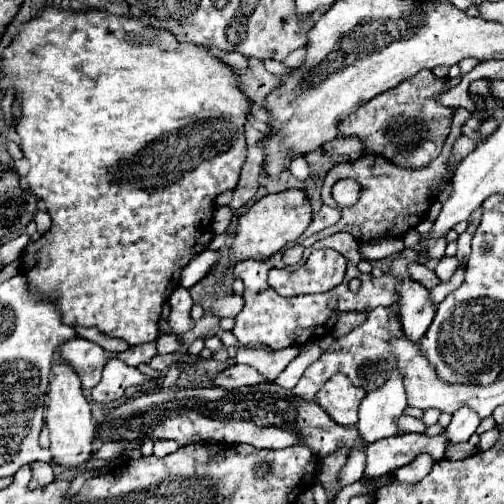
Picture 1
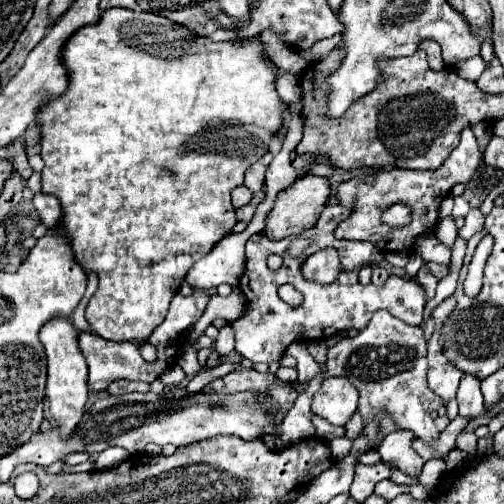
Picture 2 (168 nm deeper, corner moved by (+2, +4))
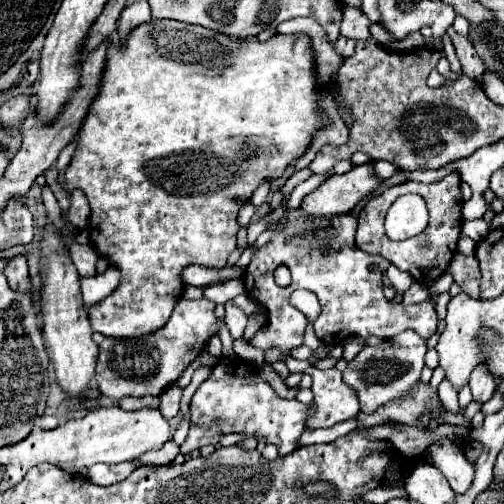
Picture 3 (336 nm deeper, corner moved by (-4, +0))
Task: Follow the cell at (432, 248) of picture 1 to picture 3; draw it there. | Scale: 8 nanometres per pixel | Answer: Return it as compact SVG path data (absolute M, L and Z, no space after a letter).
M483 218L462 222L461 234L472 238L476 243L483 240L489 232L489 225Z

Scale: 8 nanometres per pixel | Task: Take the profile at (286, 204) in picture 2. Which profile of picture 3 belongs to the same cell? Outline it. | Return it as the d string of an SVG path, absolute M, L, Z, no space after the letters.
M374 164L354 166L354 170L328 178L320 188L316 188L308 198L304 198L302 208L308 216L330 216L350 212L364 196L374 192L382 180L374 172Z

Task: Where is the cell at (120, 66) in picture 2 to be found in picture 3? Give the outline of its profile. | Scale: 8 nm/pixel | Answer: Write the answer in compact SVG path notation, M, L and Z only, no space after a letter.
M152 20L150 24L142 24L134 28L124 46L110 44L100 94L90 106L90 112L84 120L84 128L80 128L80 132L76 134L78 146L64 174L66 190L72 192L74 188L80 188L84 190L90 202L92 214L90 214L88 232L90 232L92 246L100 256L104 256L110 264L114 264L122 272L120 286L108 298L88 308L88 318L94 332L112 338L136 338L154 332L154 328L162 328L168 322L168 316L172 314L172 308L176 306L182 294L182 286L184 286L180 278L182 268L190 264L202 264L208 268L226 266L226 258L230 256L232 250L236 250L237 216L240 210L240 204L236 204L236 200L238 202L250 200L260 184L280 178L292 162L296 162L300 156L306 154L314 134L328 122L318 108L318 100L320 94L316 86L316 58L308 34L292 34L292 36L274 34L270 40L258 42L256 38L246 38L246 40L228 38L222 32L208 30L196 24Z

